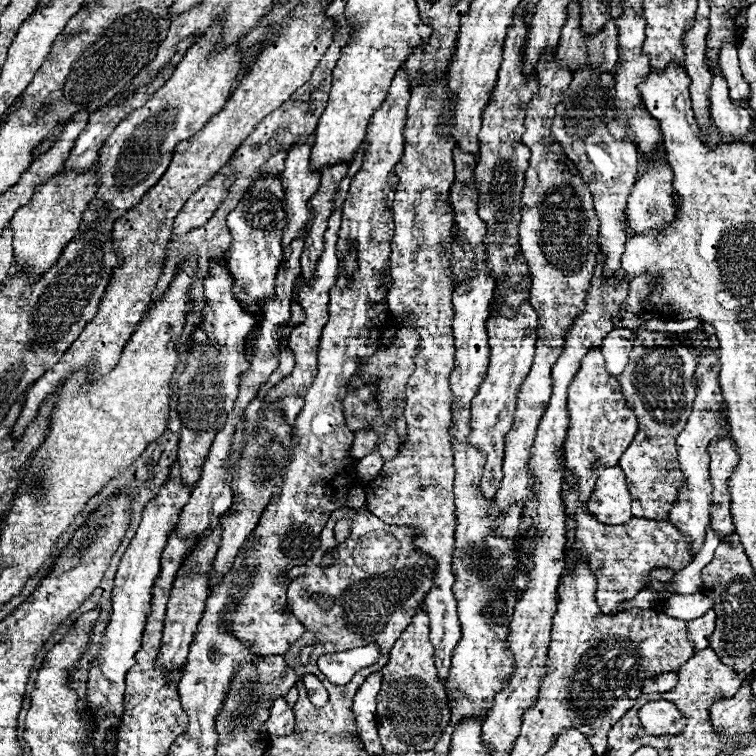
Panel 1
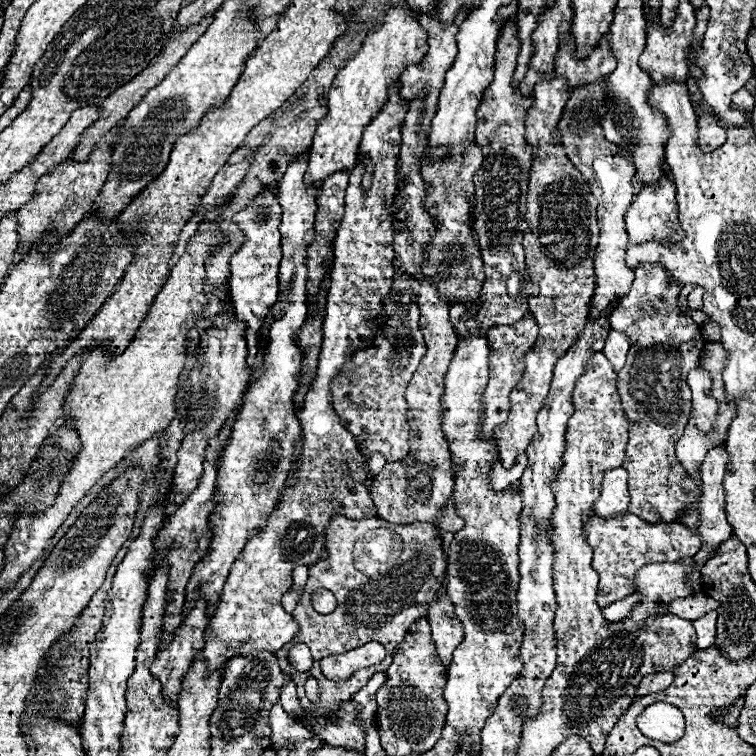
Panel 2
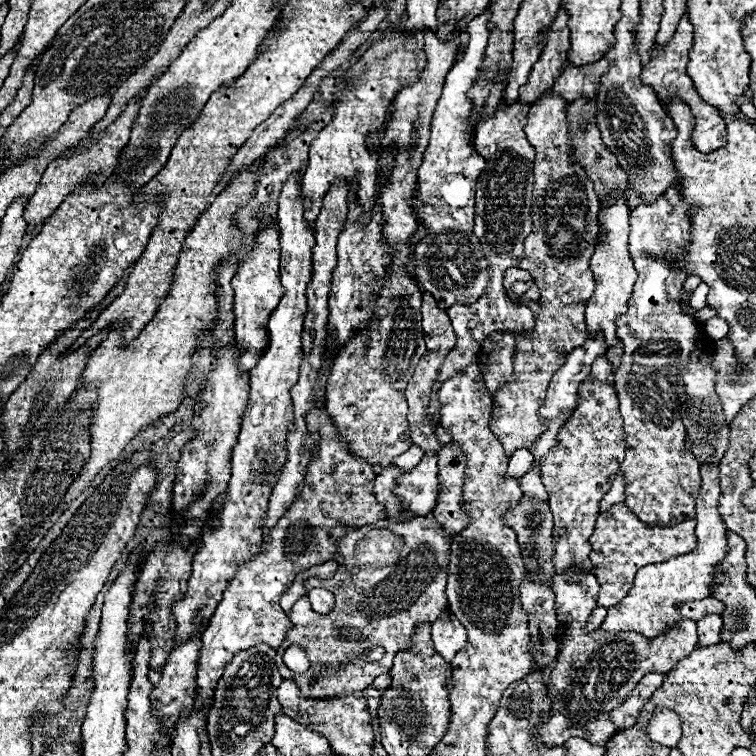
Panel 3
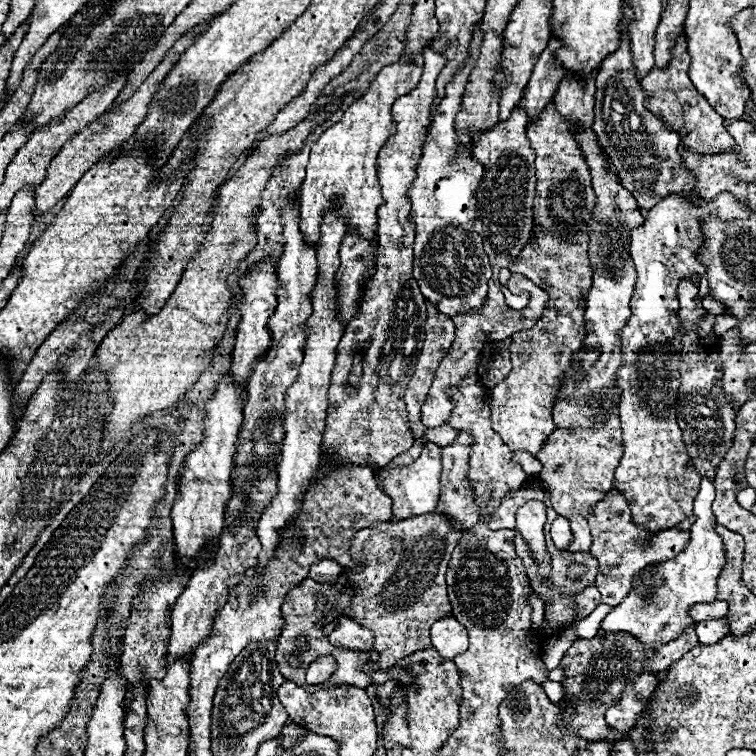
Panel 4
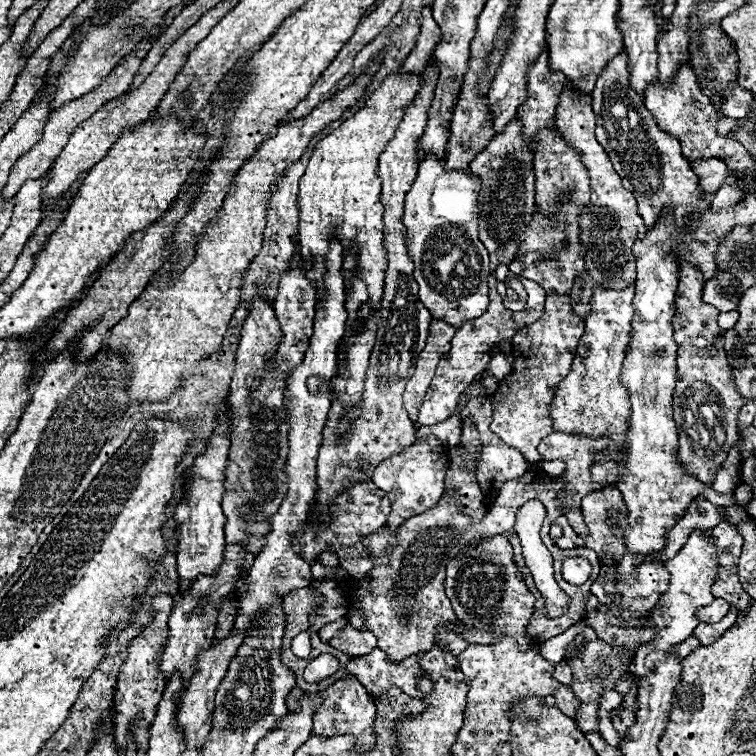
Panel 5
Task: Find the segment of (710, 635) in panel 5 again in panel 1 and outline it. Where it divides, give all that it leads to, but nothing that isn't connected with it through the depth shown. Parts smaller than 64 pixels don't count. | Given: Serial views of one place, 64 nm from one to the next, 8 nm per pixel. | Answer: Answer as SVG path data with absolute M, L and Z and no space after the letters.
M714 610L706 612L702 618L698 620L690 620L688 622L688 638L694 642L696 650L704 650L710 646L708 638L714 632L714 622L716 622L716 614Z

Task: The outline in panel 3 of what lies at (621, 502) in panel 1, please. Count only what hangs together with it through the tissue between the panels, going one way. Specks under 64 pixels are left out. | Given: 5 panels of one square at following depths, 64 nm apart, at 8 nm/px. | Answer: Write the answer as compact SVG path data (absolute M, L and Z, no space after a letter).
M616 472L614 476L612 476L612 486L610 486L610 490L604 494L604 498L602 498L602 502L600 502L600 510L608 510L612 504L616 504L616 502L624 502L624 482L622 482L622 474L620 472Z

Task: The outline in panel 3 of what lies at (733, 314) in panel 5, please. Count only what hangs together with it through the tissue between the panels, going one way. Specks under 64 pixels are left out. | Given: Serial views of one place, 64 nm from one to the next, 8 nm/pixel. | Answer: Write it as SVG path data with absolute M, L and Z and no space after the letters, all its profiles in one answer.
M718 316L710 318L710 320L706 322L706 334L708 334L712 340L724 338L724 336L728 334L728 322L722 320L722 318L718 318Z

